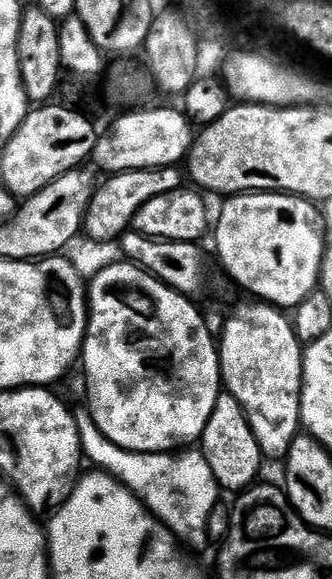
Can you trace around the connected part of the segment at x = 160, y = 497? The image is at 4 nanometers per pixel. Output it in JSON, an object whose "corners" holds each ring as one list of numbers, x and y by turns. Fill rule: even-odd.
{"corners":[[79,412,76,420,82,452,85,460,94,464,91,466,97,467,103,473,109,473,126,486,183,546,191,545,194,549,202,549,208,545,208,515,212,515,212,511,220,504,220,486,216,475,212,475,212,467,208,467,208,459,202,454,201,448,190,447,185,451,169,453,128,451,106,438,104,431,96,427,89,412]]}

